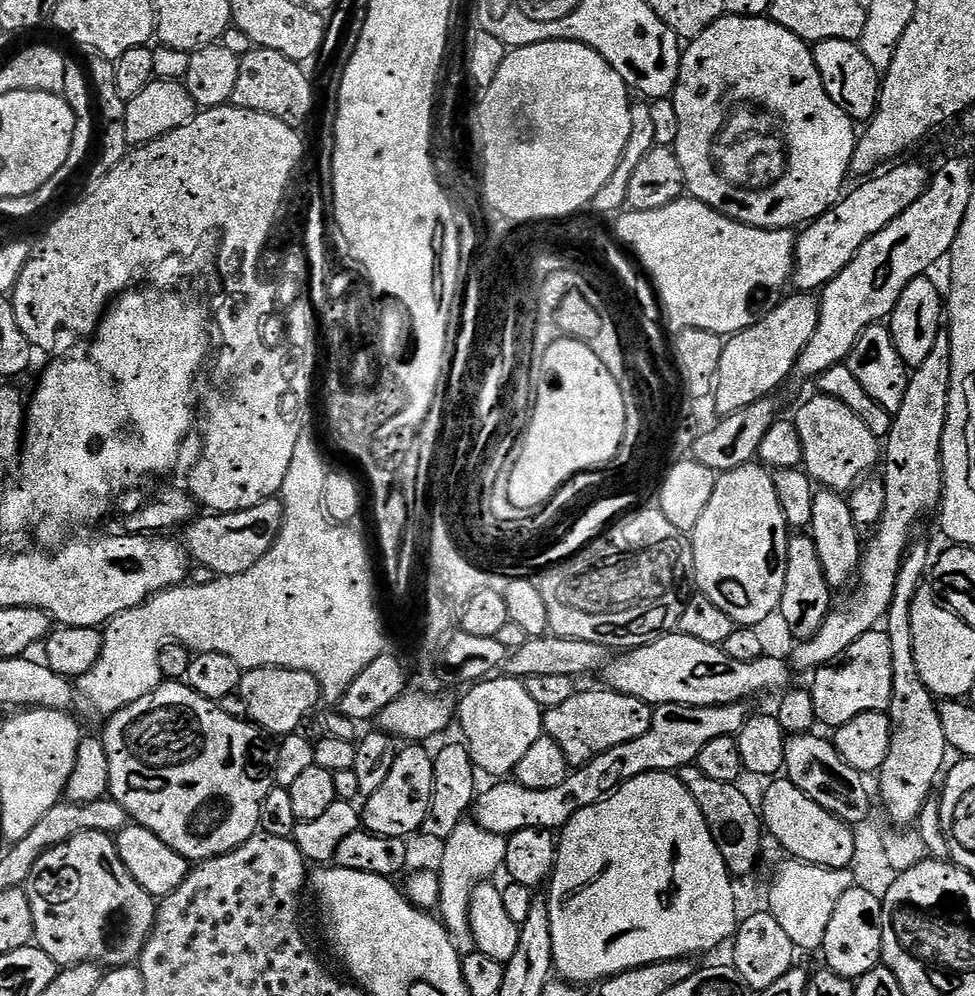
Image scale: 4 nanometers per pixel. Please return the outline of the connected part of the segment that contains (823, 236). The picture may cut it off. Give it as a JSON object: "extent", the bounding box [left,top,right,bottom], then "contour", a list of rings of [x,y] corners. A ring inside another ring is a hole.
{"extent":[794,164,930,294],"contour":[[[899,164],[892,166],[897,168],[884,170],[889,172],[881,171],[865,179],[861,188],[854,189],[852,193],[849,191],[826,214],[813,220],[797,235],[794,284],[799,291],[812,294],[823,289],[825,284],[842,274],[844,267],[869,238],[878,234],[878,230],[890,226],[898,214],[910,210],[910,206],[922,198],[930,183],[930,172],[920,164]]]}

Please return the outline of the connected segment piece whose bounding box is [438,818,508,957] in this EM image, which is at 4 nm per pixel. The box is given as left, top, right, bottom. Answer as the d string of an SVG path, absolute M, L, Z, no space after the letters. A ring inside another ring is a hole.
M465 818L454 827L454 832L444 841L444 844L445 854L438 871L440 877L438 919L444 925L444 929L452 935L454 946L461 957L465 957L476 951L474 934L470 930L468 900L478 885L491 881L492 875L503 869L508 842L503 836L490 834L490 830L482 830L482 826L476 823L475 819Z

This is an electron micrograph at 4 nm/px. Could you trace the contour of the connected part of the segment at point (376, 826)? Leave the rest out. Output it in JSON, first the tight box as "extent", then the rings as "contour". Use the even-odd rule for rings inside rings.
{"extent":[363,742,435,840],"contour":[[[412,742],[401,747],[394,758],[394,767],[391,768],[386,783],[363,801],[363,827],[379,836],[399,840],[419,833],[432,806],[432,794],[435,790],[434,772],[435,762],[423,746]]]}

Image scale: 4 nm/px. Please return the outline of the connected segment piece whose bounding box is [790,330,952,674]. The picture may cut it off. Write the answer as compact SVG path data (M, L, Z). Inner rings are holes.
M941 330L938 334L938 342L934 342L926 362L918 366L909 375L906 398L902 398L902 406L892 417L892 428L888 431L886 443L882 448L882 479L886 490L886 510L882 510L880 524L871 533L866 547L860 557L860 571L858 573L858 583L851 589L852 597L835 605L832 611L824 619L823 626L814 634L814 638L799 641L792 652L790 664L793 669L800 672L815 673L817 668L823 668L825 664L832 661L858 642L862 634L873 631L876 624L885 619L890 610L890 602L894 602L894 586L898 586L898 570L904 561L904 555L908 552L908 545L913 539L912 531L916 528L916 523L923 516L928 516L937 511L942 498L942 462L940 461L940 439L942 430L946 430L946 414L948 413L948 395L950 394L950 338L947 331Z

